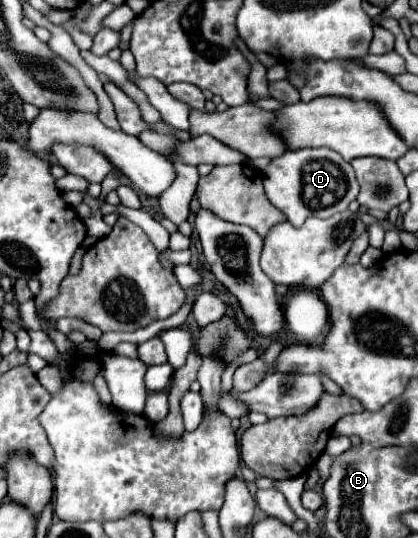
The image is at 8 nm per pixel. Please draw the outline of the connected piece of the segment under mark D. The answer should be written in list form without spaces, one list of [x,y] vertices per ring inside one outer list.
[[[297,149],[275,157],[265,169],[265,193],[269,201],[281,209],[287,221],[301,227],[307,217],[331,217],[349,207],[359,193],[353,167],[331,149]]]

